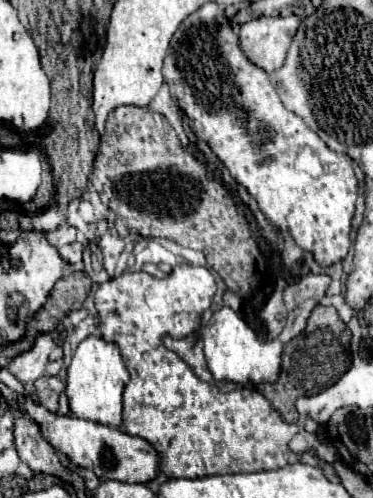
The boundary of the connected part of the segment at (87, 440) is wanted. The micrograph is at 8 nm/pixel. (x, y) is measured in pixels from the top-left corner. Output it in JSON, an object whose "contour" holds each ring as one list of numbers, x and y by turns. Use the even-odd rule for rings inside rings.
{"contour":[[19,396,21,408,41,426,47,442,71,458,77,466,89,468,97,474,99,480,119,480,119,482,149,482,161,472,161,456,157,450,143,438,125,434,117,428,109,428,91,420,81,420,77,416,57,416,45,410,41,404,35,404,29,396]]}

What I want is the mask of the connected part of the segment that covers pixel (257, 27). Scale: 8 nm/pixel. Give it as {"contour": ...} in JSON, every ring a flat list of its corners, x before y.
{"contour":[[299,16,257,18,253,22,247,22,239,30,241,50,253,64,265,72,273,72,283,66,299,22]]}

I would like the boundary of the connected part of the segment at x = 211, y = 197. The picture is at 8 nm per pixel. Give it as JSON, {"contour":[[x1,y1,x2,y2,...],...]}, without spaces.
{"contour":[[137,106,115,108,107,118,107,130,101,138,101,148,95,158,89,182,105,202,109,200,109,204,113,204,115,214,123,218,129,232,139,232,141,236,163,236,193,250,201,248,207,264,225,280,227,288,237,296,249,292,249,276,253,276,257,268,267,267,247,219,237,211,227,188,221,182,209,178,205,166,183,150,175,130,161,114]]}

